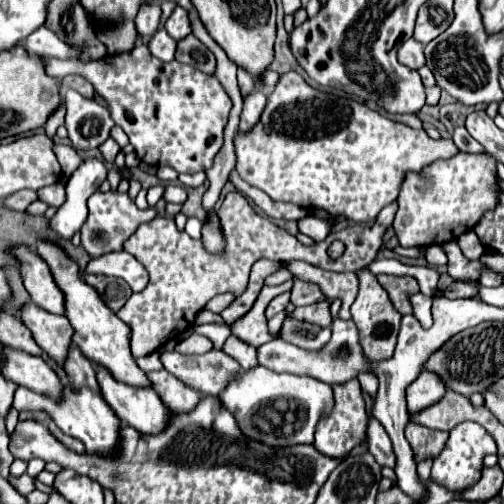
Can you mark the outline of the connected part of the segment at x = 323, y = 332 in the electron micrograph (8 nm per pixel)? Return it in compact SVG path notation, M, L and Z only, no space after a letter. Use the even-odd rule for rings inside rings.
M286 318L282 324L282 340L296 344L300 348L306 350L320 350L332 336L330 328L322 328L316 324L308 324L308 322L298 322L294 318Z

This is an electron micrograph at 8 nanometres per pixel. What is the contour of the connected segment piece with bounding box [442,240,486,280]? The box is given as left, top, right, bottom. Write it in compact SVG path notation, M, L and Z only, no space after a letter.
M456 240L452 242L446 242L444 246L444 252L448 256L448 276L452 280L478 280L480 274L482 274L482 268L486 264L482 264L480 260L468 260L462 256Z

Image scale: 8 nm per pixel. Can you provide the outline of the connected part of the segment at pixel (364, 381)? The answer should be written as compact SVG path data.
M364 372L364 374L358 376L358 380L360 380L362 388L364 388L368 394L374 394L374 398L376 398L376 392L378 392L378 380L376 380L376 376Z

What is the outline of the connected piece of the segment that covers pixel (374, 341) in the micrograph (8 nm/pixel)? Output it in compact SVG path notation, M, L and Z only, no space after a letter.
M362 268L358 272L358 280L360 280L360 292L358 292L356 302L352 304L352 320L358 326L360 344L364 348L364 354L370 360L386 360L394 352L402 316L400 316L400 312L396 312L396 308L392 308L388 294L384 292L384 288L380 288L380 284L376 280L376 274L372 274L368 268Z

